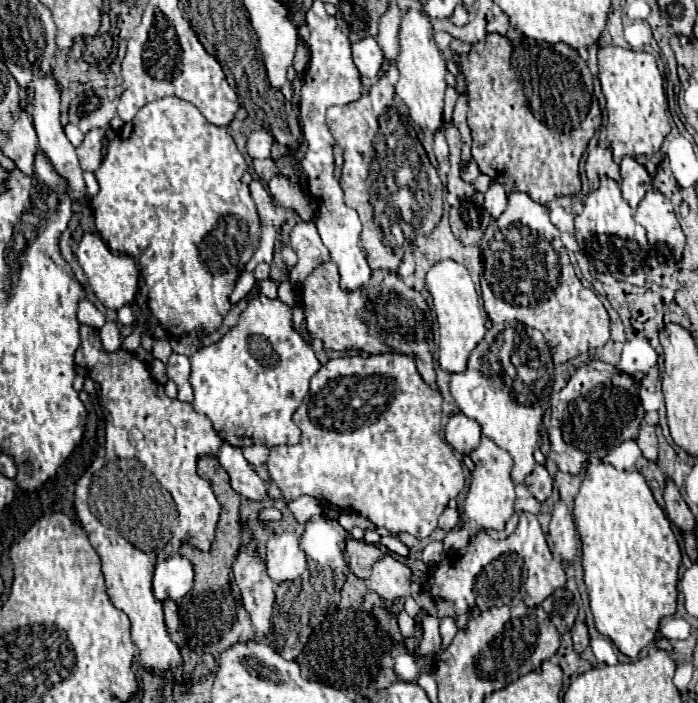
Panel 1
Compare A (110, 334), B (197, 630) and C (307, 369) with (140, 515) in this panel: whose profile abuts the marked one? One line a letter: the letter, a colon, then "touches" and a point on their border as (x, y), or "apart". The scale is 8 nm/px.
A: touches (102, 346)
B: touches (219, 508)
C: touches (209, 420)

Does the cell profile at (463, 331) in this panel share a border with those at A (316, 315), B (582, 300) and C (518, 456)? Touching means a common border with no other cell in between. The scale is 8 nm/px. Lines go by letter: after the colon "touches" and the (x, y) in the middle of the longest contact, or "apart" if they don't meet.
A: touches (436, 343)
B: touches (482, 308)
C: touches (469, 355)

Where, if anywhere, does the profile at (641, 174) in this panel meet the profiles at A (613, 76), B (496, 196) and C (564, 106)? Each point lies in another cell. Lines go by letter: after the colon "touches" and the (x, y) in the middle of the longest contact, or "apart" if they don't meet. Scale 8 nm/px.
A: touches (628, 155)
B: apart
C: apart

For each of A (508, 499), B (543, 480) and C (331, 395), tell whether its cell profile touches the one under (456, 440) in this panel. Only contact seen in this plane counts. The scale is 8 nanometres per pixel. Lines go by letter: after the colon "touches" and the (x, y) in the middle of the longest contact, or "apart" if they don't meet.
A: touches (476, 446)
B: apart
C: touches (450, 444)

